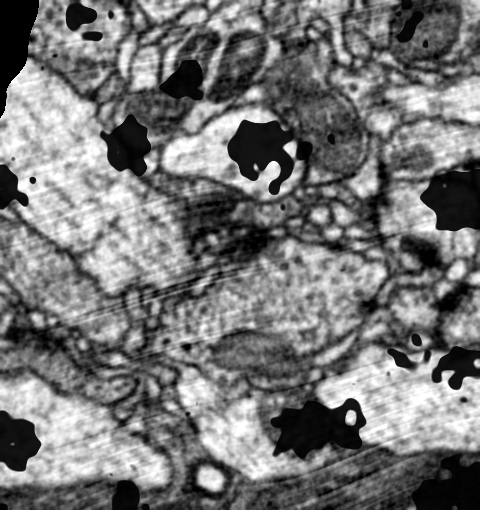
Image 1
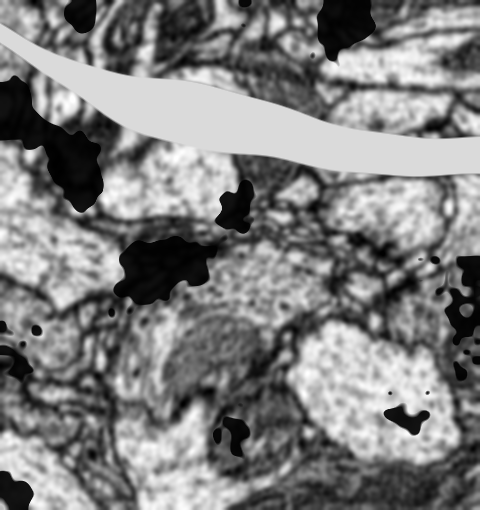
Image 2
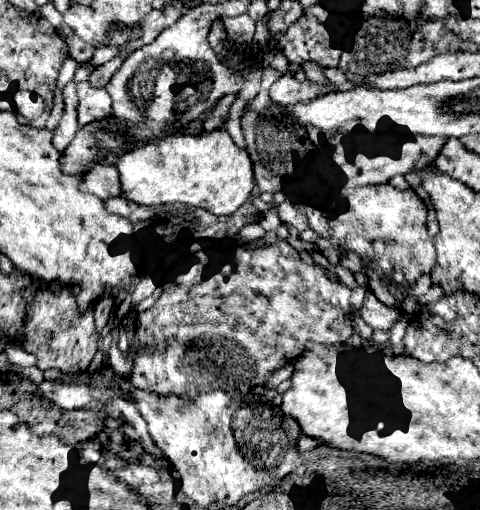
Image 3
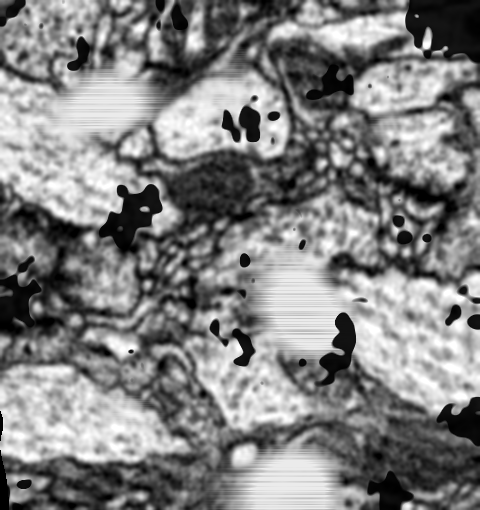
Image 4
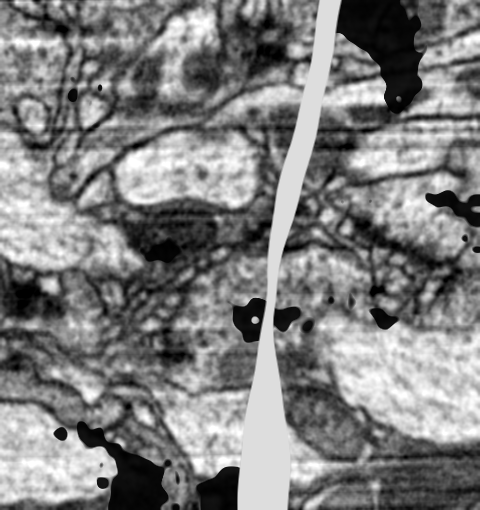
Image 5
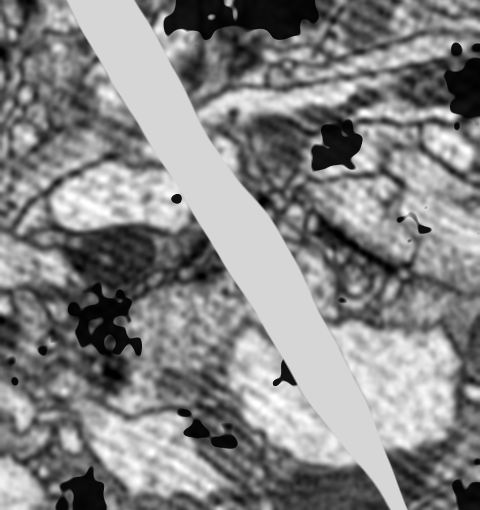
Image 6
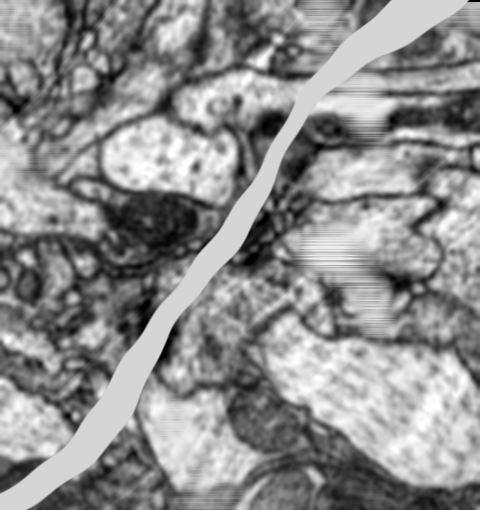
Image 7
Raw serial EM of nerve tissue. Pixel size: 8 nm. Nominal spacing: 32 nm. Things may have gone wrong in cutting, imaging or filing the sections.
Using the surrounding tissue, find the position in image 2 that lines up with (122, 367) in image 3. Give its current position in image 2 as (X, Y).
(107, 366)

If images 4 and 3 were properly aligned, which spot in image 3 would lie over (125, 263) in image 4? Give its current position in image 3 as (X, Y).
(85, 313)

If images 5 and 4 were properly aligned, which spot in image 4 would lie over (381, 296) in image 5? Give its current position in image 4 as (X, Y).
(385, 238)

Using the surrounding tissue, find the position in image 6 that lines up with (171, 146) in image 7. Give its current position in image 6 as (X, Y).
(120, 185)

